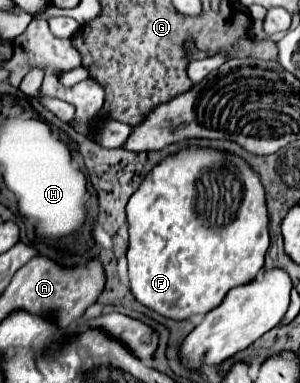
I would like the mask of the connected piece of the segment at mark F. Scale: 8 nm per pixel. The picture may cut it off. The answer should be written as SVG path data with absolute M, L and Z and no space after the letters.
M183 148L161 160L127 204L129 280L135 298L171 320L189 320L217 308L235 286L253 282L269 248L265 192L259 176L233 154L209 148Z

